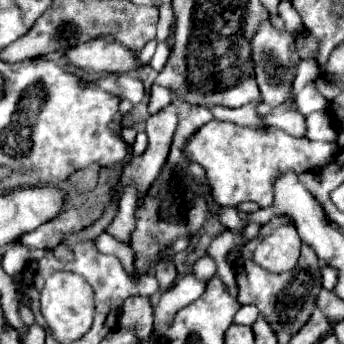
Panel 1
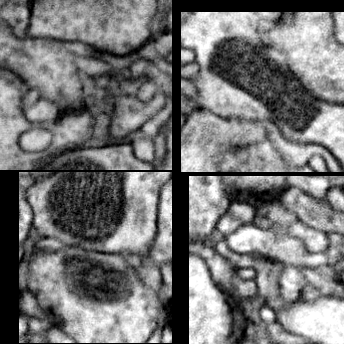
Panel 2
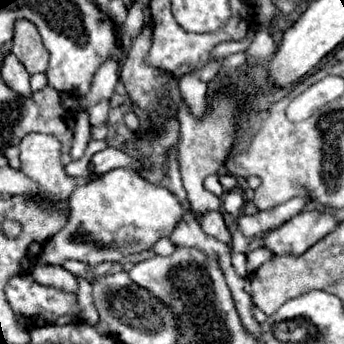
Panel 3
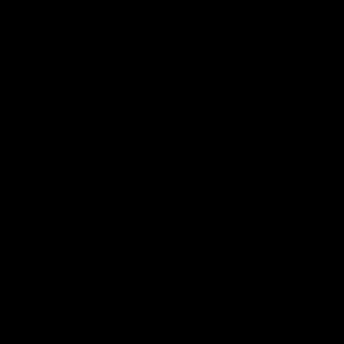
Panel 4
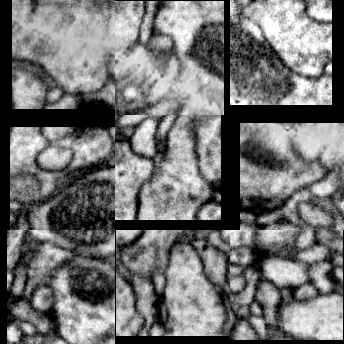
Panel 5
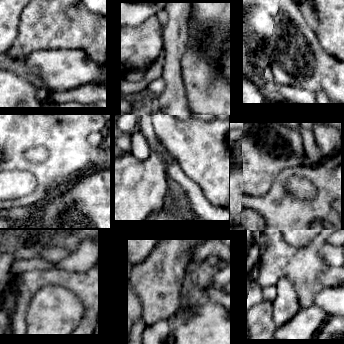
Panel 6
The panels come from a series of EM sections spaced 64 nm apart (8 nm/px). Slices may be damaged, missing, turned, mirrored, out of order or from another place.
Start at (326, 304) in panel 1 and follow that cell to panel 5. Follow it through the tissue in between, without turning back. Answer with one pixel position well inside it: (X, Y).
(304, 292)

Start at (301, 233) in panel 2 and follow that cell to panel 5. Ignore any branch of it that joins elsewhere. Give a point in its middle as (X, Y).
(306, 239)

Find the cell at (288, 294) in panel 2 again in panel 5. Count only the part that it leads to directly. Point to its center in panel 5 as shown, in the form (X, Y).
(284, 272)

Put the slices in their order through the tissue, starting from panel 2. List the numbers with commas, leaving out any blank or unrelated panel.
2, 5, 6, 3, 1

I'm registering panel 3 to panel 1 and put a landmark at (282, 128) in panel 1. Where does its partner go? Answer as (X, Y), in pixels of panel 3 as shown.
(95, 262)

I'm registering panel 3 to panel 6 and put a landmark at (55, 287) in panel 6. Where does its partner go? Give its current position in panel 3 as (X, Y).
(207, 30)

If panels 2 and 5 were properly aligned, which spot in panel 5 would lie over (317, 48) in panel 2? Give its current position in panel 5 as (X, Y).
(289, 23)

